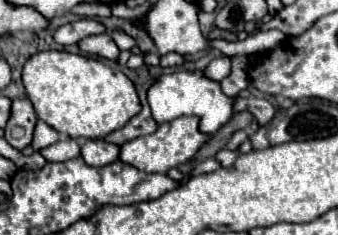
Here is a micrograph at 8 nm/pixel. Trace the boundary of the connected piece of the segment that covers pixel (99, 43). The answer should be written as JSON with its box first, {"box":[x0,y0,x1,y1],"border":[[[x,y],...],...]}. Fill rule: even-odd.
{"box":[78,34,120,60],"border":[[[96,34],[96,36],[88,36],[82,42],[78,42],[82,52],[100,56],[100,58],[108,58],[108,60],[118,60],[120,56],[120,48],[114,44],[114,40],[110,38],[110,34]]]}

